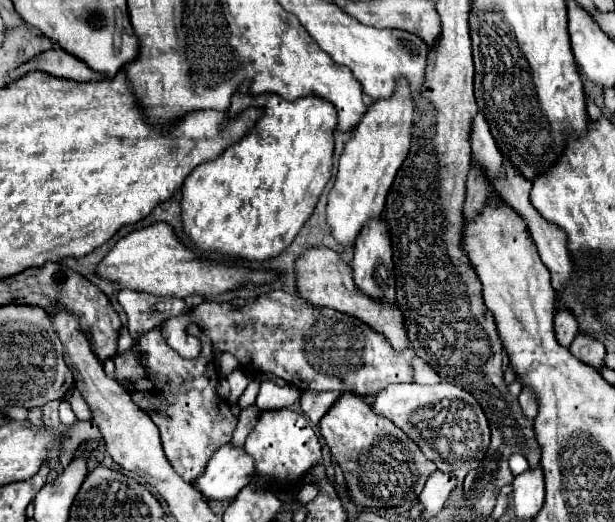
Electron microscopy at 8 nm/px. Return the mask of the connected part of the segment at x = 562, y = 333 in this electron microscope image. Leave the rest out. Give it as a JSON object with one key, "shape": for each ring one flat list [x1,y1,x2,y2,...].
{"shape":[[557,311,555,313,555,337,563,347,569,347,575,333,577,333,577,319,569,311]]}

